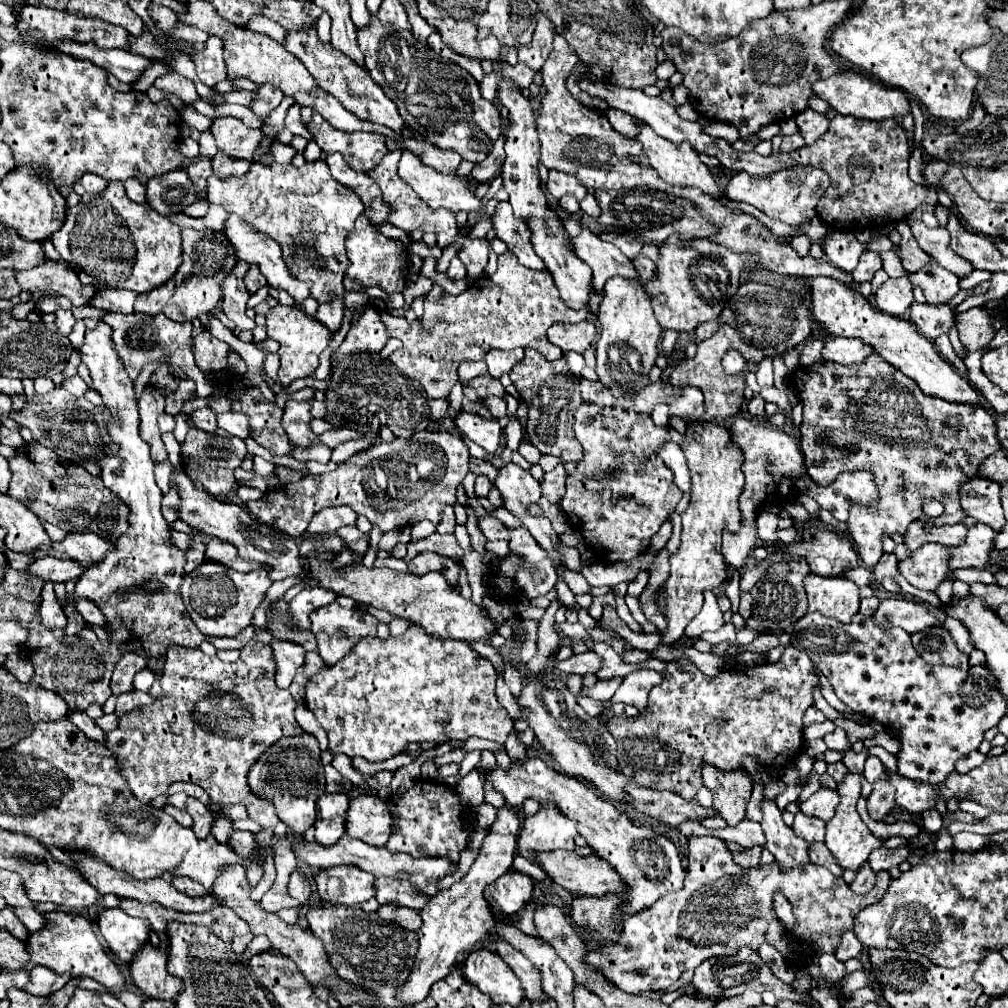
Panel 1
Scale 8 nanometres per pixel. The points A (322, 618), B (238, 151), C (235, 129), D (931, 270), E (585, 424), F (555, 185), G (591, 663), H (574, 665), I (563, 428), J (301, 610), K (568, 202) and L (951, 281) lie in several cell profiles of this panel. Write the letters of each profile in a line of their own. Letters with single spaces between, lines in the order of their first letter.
A
B C
D L
E
F
G H
I
J
K

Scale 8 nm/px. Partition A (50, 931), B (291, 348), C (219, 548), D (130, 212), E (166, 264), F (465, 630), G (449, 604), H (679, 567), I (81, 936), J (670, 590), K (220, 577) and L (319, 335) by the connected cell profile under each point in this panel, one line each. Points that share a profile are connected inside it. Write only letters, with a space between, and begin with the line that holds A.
A I
B L
C
D E
F G
H J
K

